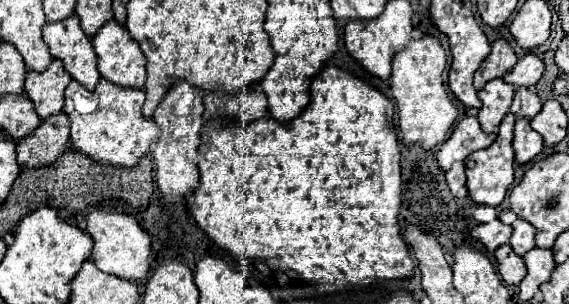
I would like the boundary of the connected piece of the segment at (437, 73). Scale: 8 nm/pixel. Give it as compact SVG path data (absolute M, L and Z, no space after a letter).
M424 34L418 40L410 40L400 52L394 54L390 90L398 106L398 124L400 124L404 144L418 142L422 144L424 150L430 150L448 136L458 116L458 110L448 98L448 92L442 80L444 66L446 66L444 48L440 40L430 34Z

